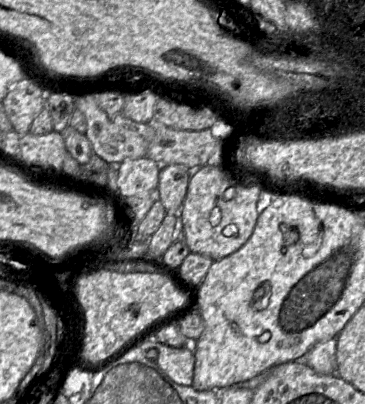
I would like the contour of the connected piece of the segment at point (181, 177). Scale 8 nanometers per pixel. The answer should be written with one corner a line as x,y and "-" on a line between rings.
178,164
161,165
155,200
162,203
167,214
178,214
193,171

